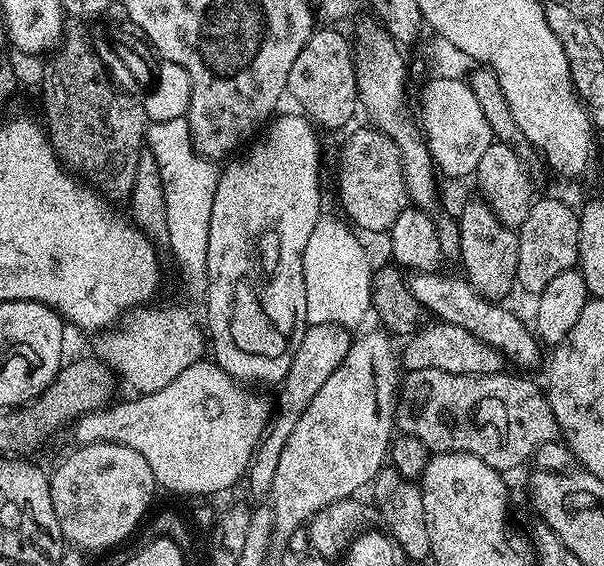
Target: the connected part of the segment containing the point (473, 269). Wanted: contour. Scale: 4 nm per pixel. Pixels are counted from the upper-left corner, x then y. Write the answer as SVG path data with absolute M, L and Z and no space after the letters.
M474 197L457 214L459 225L458 258L463 261L462 274L478 295L492 301L503 301L517 287L518 234L496 217L482 197Z

